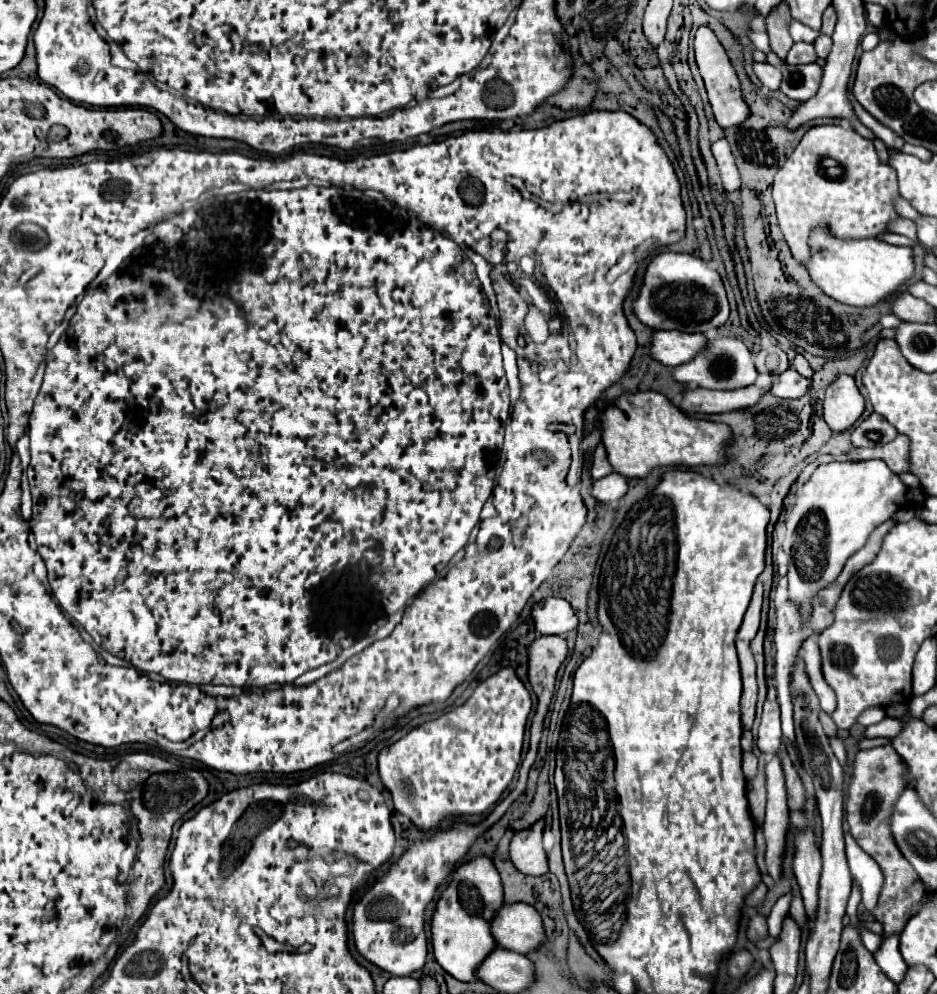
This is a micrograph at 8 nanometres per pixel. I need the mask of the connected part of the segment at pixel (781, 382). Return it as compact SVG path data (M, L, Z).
M787 368L777 376L769 392L777 398L799 398L809 390L809 382L809 378L803 378L793 368Z

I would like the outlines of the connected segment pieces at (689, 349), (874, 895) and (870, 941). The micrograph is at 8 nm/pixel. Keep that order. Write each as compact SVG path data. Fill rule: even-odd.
M655 330L653 340L651 340L651 356L653 360L665 364L665 366L679 366L689 360L697 352L701 352L707 344L707 338L703 334L685 334L685 332L665 332L665 330Z
M845 832L845 846L847 846L847 862L851 868L853 882L861 888L861 902L867 910L875 908L881 884L883 884L883 872L875 860L869 858L869 854L861 852L857 842L849 832Z
M861 928L861 940L863 940L863 944L865 944L865 948L867 948L869 952L877 952L877 948L879 948L879 944L881 944L881 936L873 934L873 932L867 930L867 928Z

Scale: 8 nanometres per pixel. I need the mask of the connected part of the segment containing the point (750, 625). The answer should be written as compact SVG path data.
M761 582L755 584L755 590L753 590L753 598L751 598L751 604L745 612L745 618L743 618L743 624L739 628L739 638L741 640L747 640L751 642L759 630L759 614L761 614L761 600L763 600L763 586Z

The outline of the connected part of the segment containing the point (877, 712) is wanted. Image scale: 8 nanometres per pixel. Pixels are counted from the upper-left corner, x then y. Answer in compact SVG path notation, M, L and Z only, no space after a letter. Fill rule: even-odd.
M867 708L865 712L861 712L857 722L863 724L863 726L871 726L871 724L881 722L883 718L885 718L885 710L883 708Z

